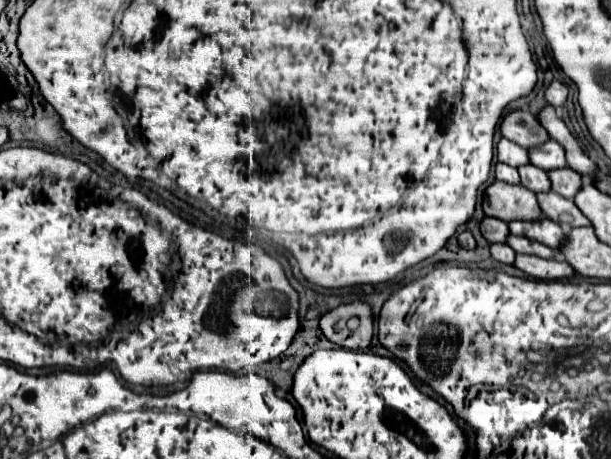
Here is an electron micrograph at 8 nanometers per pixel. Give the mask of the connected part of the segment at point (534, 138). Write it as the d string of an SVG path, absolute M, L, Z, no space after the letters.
M514 109L506 113L506 117L500 123L500 133L502 137L514 141L524 149L548 141L548 133L538 123L538 119L530 111L522 111L522 109Z

